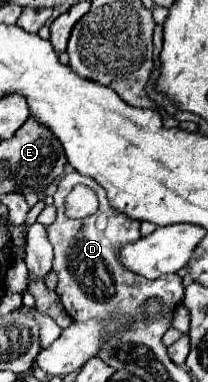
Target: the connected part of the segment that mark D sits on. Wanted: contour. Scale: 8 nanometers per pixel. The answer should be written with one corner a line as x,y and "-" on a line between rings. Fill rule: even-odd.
69,172
61,178
59,188
55,192
55,208
57,208
57,220
47,226
49,240
55,248
55,260
53,270
57,272
57,294
67,310
67,314
73,320
87,320
87,318
111,318
117,316
121,320
127,320
123,324
129,324
129,320
137,318
141,320
143,302
151,296
161,298
167,302
167,308
173,308
183,298
183,280
179,274
165,274
161,278
149,280
143,278
131,270
127,270
119,254
123,246
137,242
141,238
139,234
139,222
127,218
121,212
115,212
107,200
105,190
89,176
83,176
79,172
-
85,184
95,190
99,196
99,210
93,216
87,218
67,218
65,216
65,196
71,192
73,186

